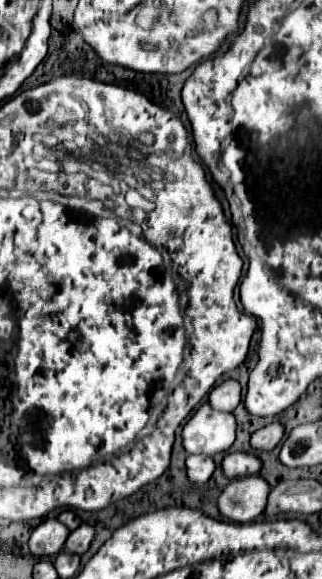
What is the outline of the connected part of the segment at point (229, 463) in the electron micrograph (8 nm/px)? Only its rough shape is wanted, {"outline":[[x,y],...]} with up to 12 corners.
{"outline":[[228,453],[222,473],[228,479],[256,475],[260,461],[250,453]]}

